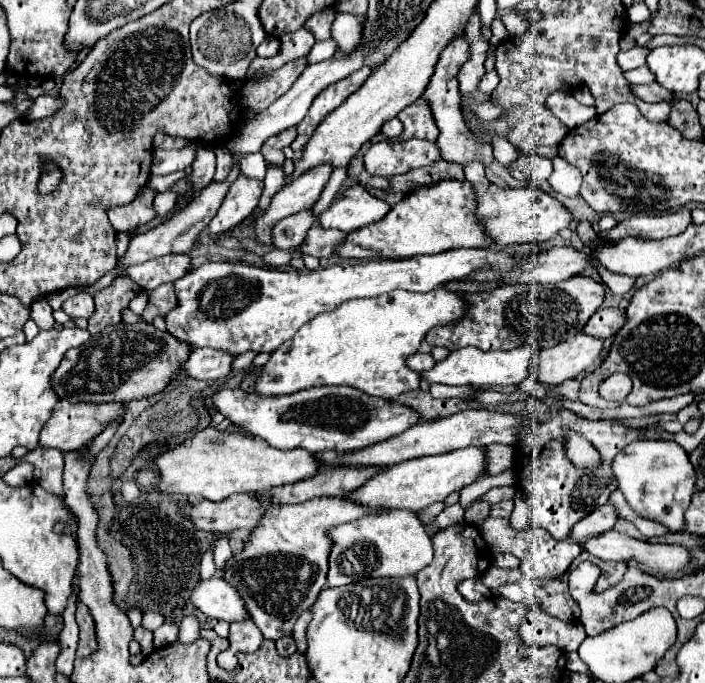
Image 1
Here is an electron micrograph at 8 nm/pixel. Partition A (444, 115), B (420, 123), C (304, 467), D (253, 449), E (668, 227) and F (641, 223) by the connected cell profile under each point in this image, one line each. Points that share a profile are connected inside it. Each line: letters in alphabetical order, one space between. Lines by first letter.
A
B
C D
E F

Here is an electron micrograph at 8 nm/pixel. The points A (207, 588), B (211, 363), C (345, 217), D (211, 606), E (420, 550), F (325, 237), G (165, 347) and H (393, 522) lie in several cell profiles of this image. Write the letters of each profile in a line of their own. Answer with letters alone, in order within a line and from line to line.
A D
B
C
E H
F
G

